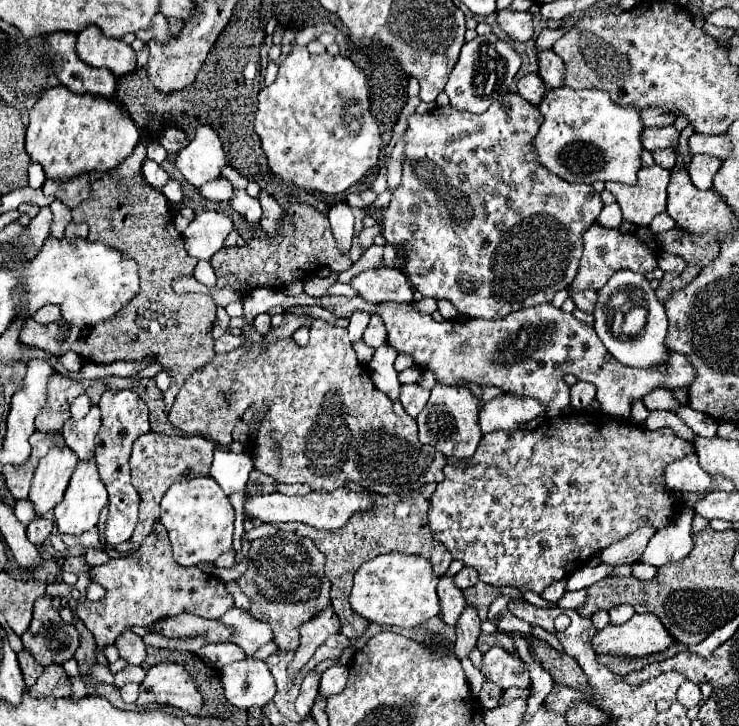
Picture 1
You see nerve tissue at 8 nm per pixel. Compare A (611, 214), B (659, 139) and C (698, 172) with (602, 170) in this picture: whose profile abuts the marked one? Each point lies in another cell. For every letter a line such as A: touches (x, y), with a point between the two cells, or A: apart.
A: apart
B: touches (641, 139)
C: apart

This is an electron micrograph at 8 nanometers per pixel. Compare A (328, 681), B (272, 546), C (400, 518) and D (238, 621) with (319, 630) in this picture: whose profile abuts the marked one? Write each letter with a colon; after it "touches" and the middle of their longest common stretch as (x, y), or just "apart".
A: apart
B: touches (306, 622)
C: touches (337, 616)
D: apart

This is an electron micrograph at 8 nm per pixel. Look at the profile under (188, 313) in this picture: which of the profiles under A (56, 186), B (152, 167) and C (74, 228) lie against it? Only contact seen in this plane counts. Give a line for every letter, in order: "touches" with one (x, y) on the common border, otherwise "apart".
A: touches (90, 192)
B: touches (146, 180)
C: touches (86, 223)

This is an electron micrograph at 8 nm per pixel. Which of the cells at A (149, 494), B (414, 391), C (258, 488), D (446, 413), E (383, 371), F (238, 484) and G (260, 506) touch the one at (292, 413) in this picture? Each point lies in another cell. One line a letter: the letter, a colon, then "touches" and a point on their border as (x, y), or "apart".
A: touches (202, 437)
B: touches (406, 411)
C: touches (267, 474)
D: touches (427, 443)
E: touches (378, 388)
F: touches (252, 459)
G: touches (326, 492)

